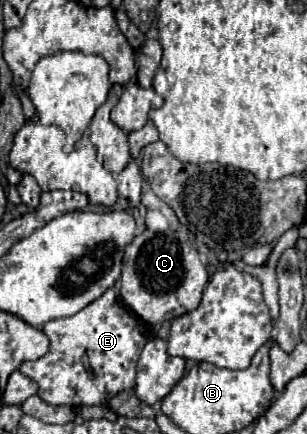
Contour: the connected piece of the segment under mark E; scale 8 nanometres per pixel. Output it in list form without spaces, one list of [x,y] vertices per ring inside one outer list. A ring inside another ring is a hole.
[[[108,288],[98,300],[74,316],[46,322],[42,330],[50,340],[50,350],[34,362],[24,362],[20,372],[40,386],[38,396],[48,404],[68,404],[72,408],[82,404],[106,406],[110,396],[134,388],[136,360],[146,344],[146,338],[138,330],[136,316],[120,302],[116,288]],[[86,358],[94,376],[90,376],[84,368]]]

